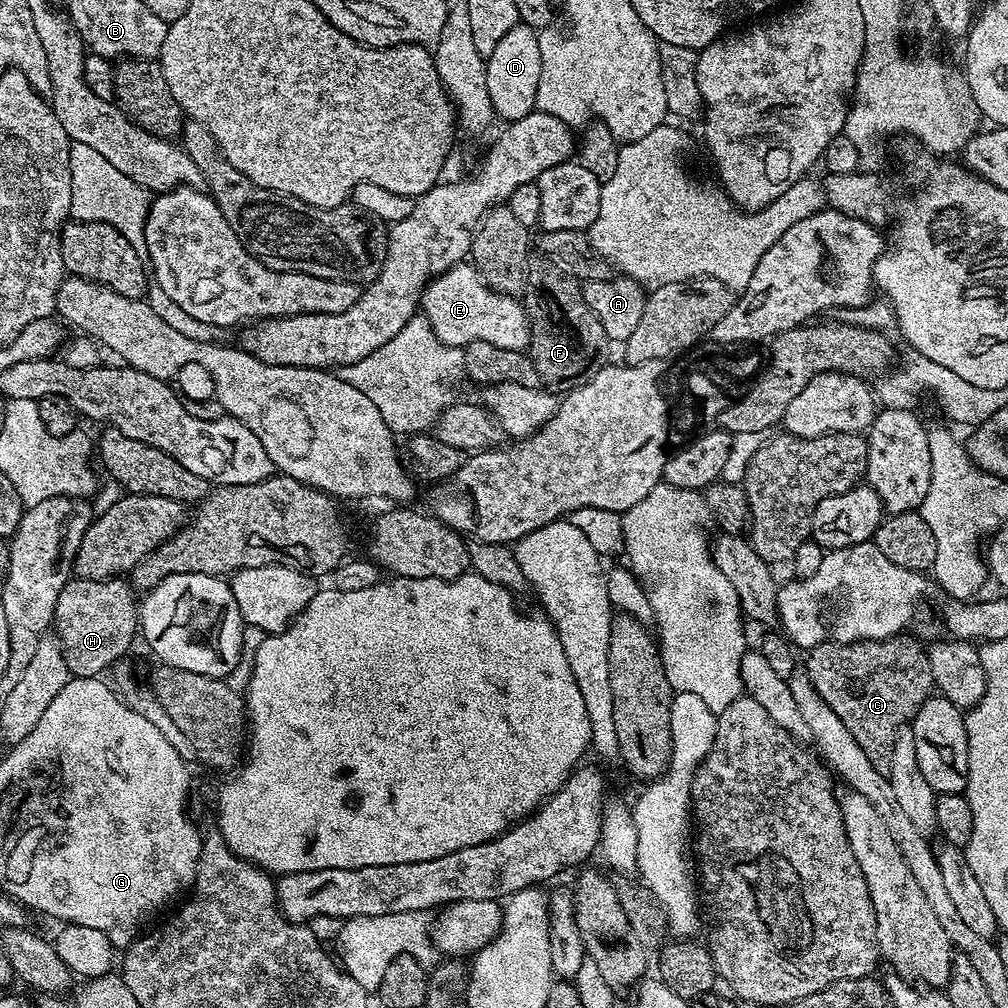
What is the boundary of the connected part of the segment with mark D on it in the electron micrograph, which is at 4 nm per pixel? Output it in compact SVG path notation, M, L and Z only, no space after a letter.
M518 23L511 28L510 32L501 39L491 54L485 59L486 68L486 90L489 91L490 102L493 113L500 115L507 123L524 118L526 114L535 111L538 83L541 77L541 48L537 31L525 24Z

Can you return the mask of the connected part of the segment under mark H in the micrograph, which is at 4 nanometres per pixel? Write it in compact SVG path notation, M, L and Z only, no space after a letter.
M79 578L69 579L66 586L62 586L62 594L58 594L58 606L54 610L54 635L60 642L60 649L62 654L66 658L66 666L68 667L69 673L73 677L78 676L95 676L99 677L100 672L107 670L111 664L116 664L128 651L132 648L132 643L138 640L138 596L134 591L131 583L124 578L111 578L108 580L81 580Z

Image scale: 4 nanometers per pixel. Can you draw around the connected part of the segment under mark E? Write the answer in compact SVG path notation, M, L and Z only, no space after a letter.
M468 262L455 264L429 283L422 297L422 315L436 337L452 348L463 348L470 342L490 342L492 346L502 346L502 350L518 352L528 346L528 316L524 313L523 303L515 296L507 296L489 288L480 277L480 271Z

